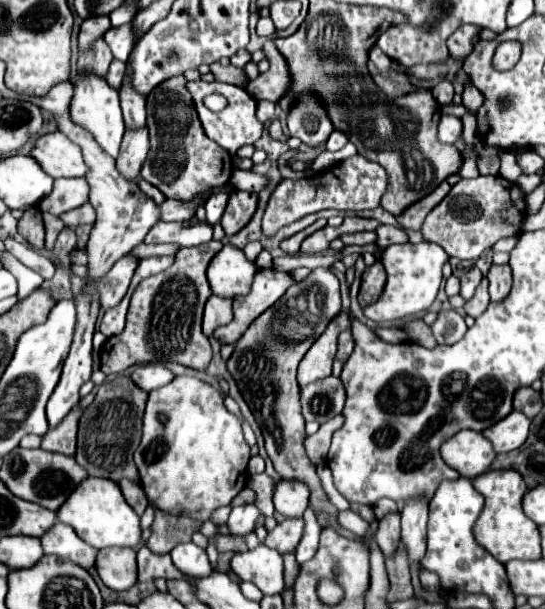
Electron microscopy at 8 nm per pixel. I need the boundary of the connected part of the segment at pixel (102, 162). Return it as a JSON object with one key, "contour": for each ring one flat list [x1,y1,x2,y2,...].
{"contour":[[62,83,56,85,46,97,32,97,30,101,36,103,40,109,48,111,58,125,58,131,62,131,70,141,74,141,84,155,84,161,88,165,88,173,86,173,86,181,90,185,90,205,94,207,98,221,94,223,94,229,90,233,88,239,88,273,94,281,98,281,98,277,104,277,104,273,108,273,112,269,112,265,124,257,126,253,130,253,136,245,142,243,142,239,146,237,146,233,150,231,150,227,160,219,160,211,156,207,154,201,150,201,150,197,146,197,136,183,128,183,120,177,120,173,114,167,114,159,94,141,94,137,82,129,80,125,76,125,70,119,70,101,72,101,74,89,72,83]]}

